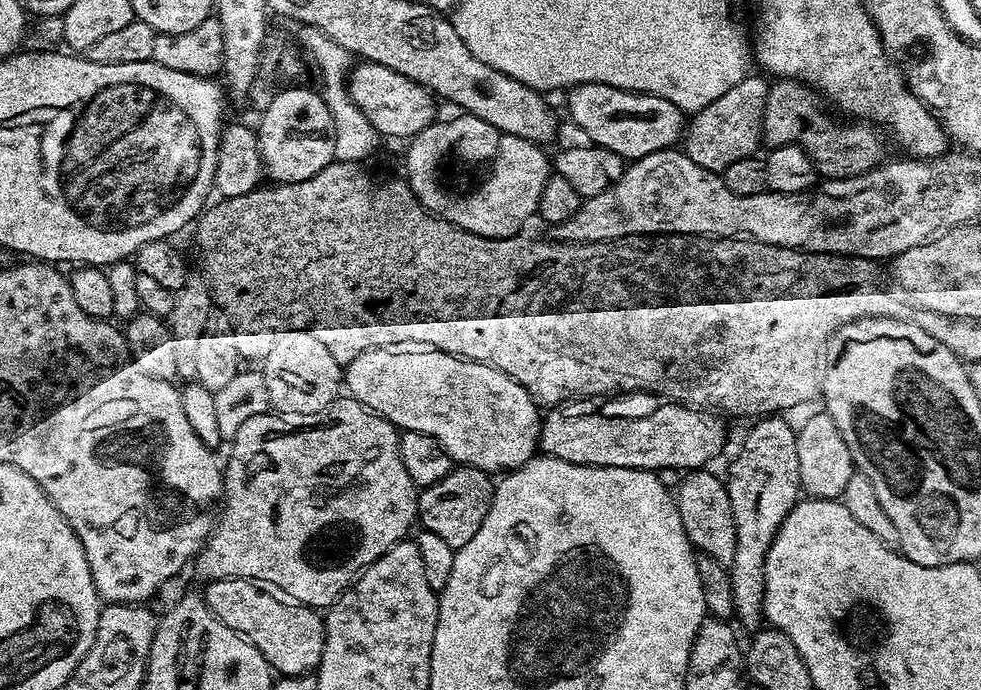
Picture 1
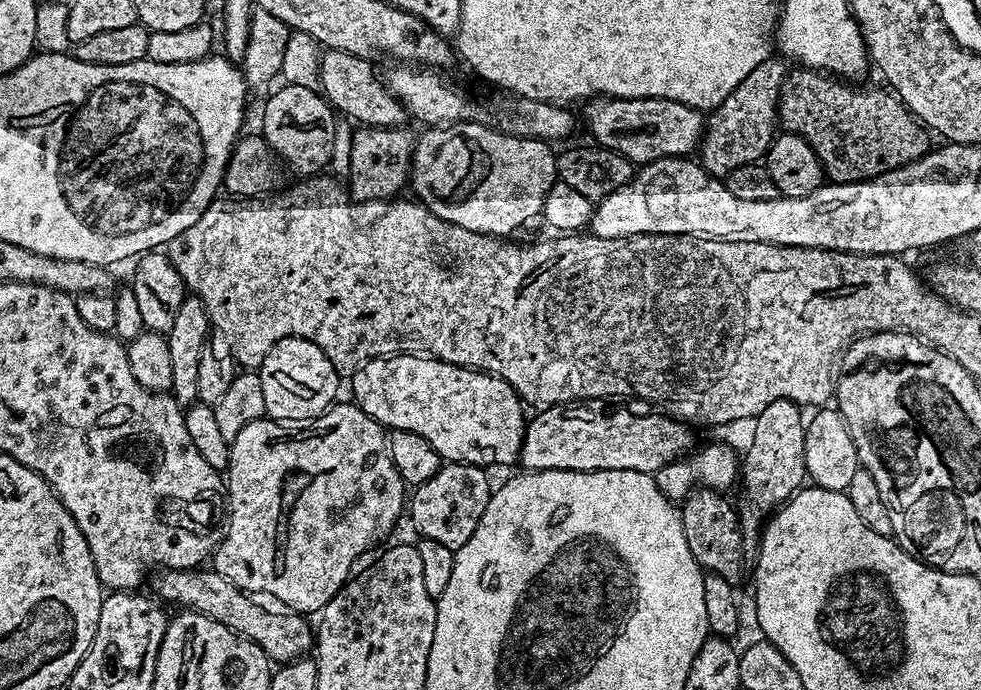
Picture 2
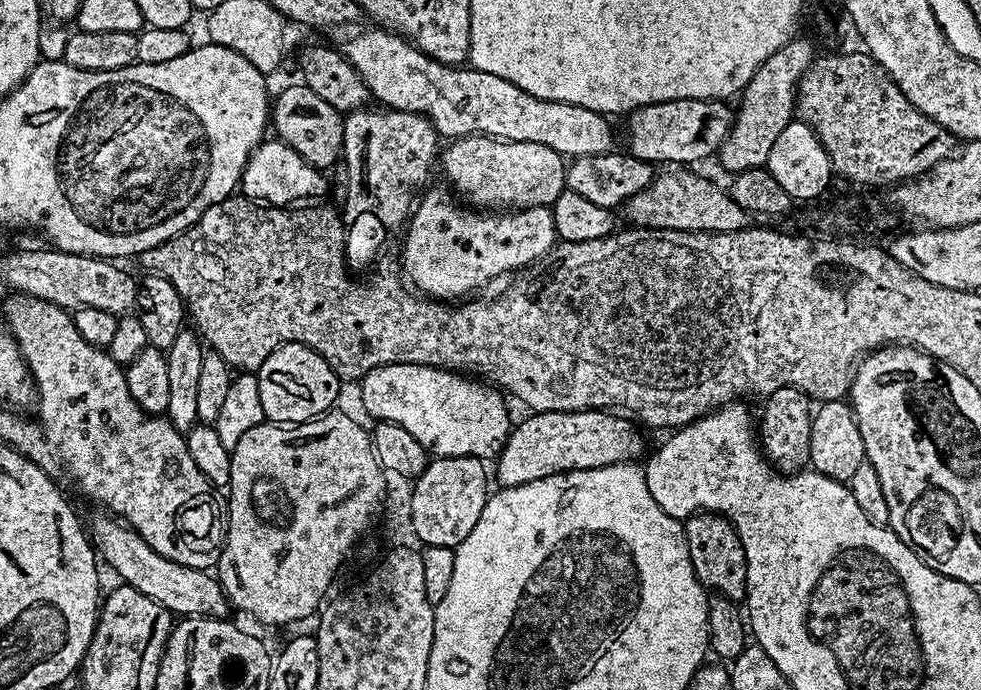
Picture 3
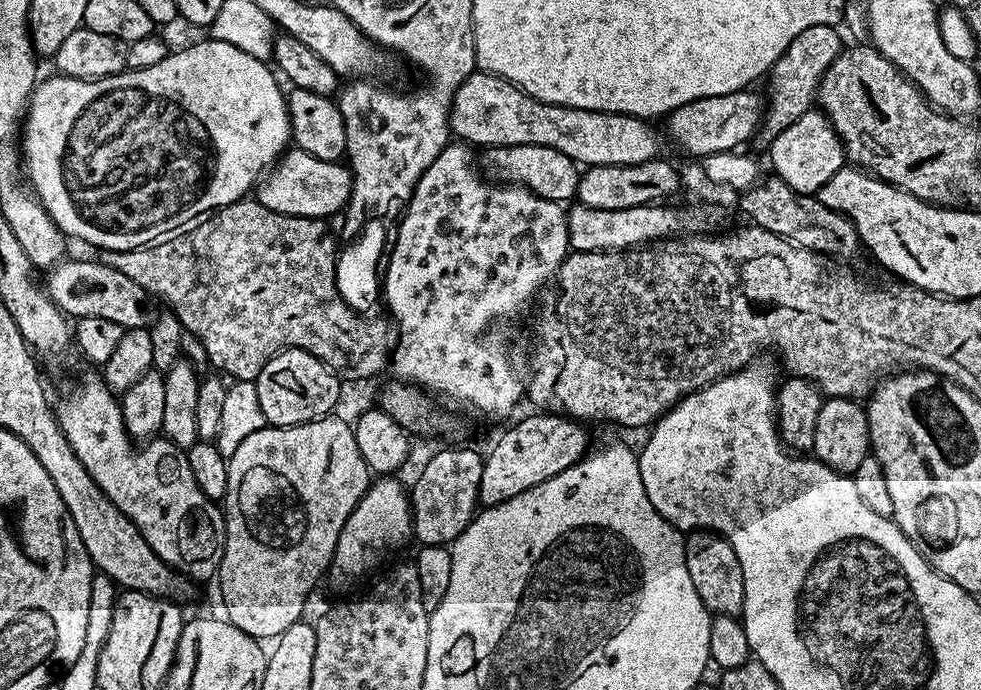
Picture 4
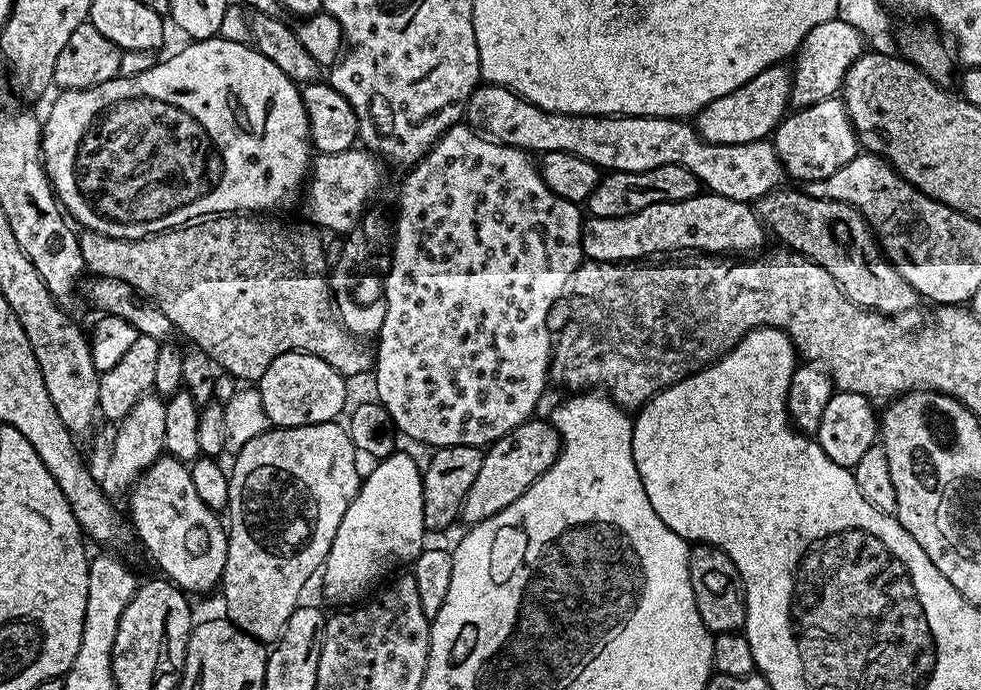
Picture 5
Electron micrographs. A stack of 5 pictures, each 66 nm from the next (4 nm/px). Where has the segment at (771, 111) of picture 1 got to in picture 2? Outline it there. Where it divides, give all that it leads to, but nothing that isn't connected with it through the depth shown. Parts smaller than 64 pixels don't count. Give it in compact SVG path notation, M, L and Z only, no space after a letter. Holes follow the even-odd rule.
M796 66L793 69L793 72L791 69L784 74L776 107L778 124L784 132L792 132L795 136L802 137L811 146L814 154L818 154L818 162L824 167L825 177L831 183L849 184L869 180L928 155L929 129L922 126L908 111L908 107L900 101L900 97L887 87L856 88L860 86L845 82L823 70L803 66Z

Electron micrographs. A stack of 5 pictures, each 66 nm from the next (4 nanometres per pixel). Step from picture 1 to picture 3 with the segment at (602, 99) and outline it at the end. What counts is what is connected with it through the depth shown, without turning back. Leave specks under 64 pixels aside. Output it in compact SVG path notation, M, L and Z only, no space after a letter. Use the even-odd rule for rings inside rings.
M671 100L670 102L662 102L661 104L647 104L641 108L636 108L630 113L627 113L626 120L628 120L628 145L626 145L627 151L633 156L637 156L639 160L646 160L653 166L676 166L672 164L688 164L684 166L696 166L699 160L708 160L719 153L722 142L726 138L726 134L732 129L732 121L734 119L733 109L722 100Z

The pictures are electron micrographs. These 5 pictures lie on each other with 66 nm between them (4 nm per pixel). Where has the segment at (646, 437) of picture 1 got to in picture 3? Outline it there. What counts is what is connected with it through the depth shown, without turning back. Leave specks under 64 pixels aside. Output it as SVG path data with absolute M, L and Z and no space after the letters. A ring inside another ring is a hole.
M608 410L532 412L520 425L517 423L511 429L494 464L495 483L497 480L500 488L513 488L559 472L577 472L639 461L639 456L645 455L644 436L639 430L631 419Z

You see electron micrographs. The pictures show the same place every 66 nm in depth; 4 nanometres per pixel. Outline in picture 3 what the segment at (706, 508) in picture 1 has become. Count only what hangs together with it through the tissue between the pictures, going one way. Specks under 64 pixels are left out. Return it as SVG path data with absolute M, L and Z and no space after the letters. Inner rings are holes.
M698 512L683 521L683 525L690 550L690 562L701 584L709 593L726 596L737 602L743 601L748 590L746 554L742 550L742 542L731 520L718 512Z

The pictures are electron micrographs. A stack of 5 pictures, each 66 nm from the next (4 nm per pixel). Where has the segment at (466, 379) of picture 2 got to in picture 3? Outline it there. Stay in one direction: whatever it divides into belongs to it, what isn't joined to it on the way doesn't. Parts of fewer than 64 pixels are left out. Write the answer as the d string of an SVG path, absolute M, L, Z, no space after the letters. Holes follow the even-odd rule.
M427 364L374 367L360 381L364 407L371 419L402 426L435 457L495 459L512 429L505 397L495 387L488 388L460 376L463 375Z

